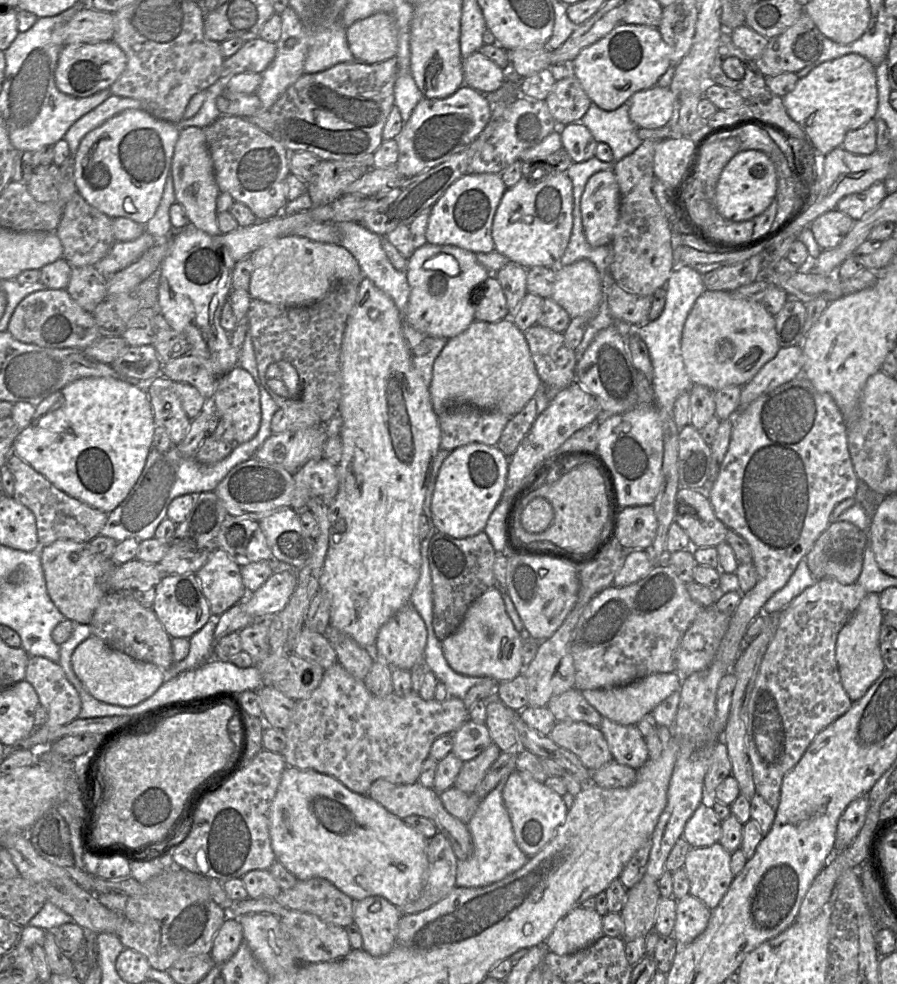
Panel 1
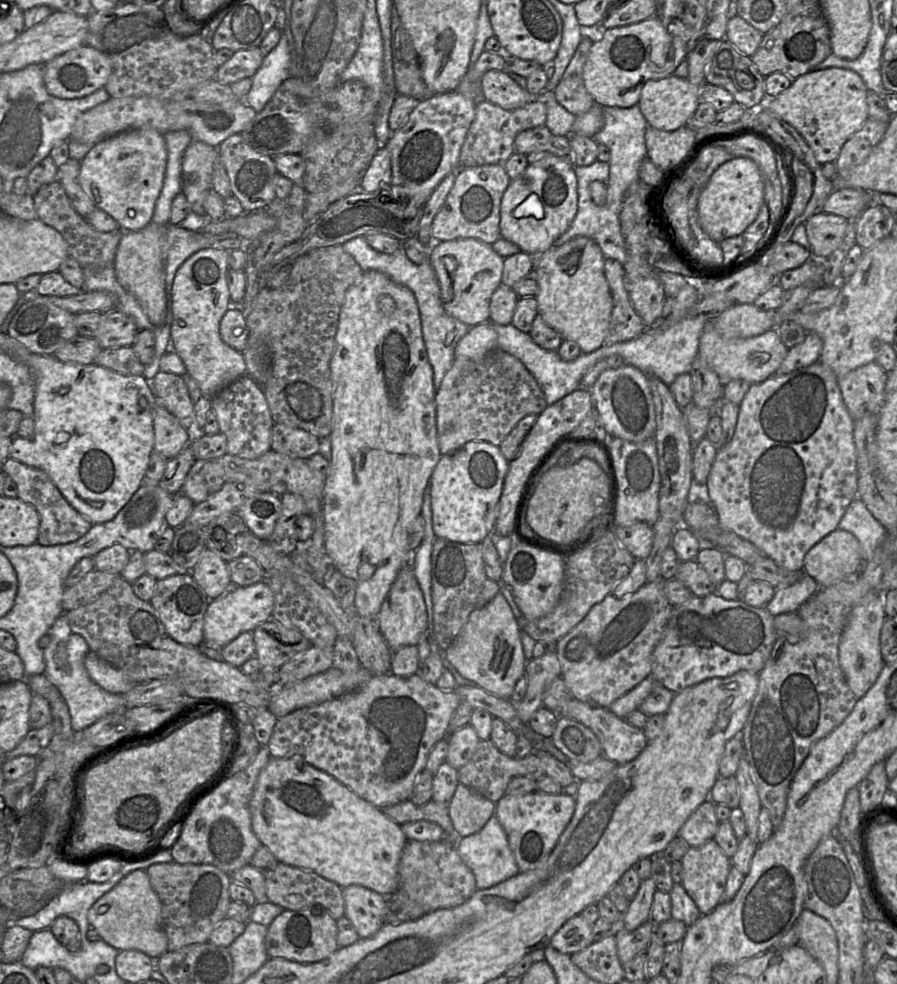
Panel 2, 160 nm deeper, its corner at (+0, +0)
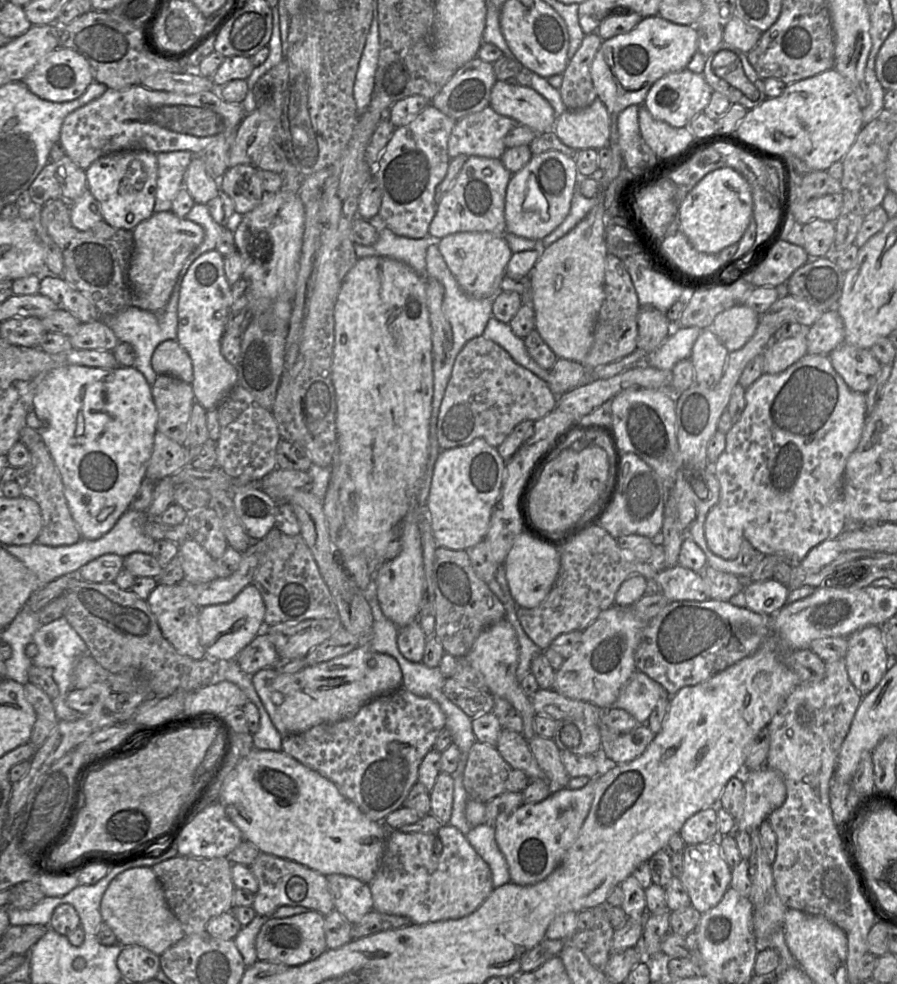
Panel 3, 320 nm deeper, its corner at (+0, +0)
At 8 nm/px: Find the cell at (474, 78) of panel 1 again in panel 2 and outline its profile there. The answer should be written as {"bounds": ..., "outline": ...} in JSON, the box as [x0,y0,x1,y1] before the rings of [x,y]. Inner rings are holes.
{"bounds":[482,70,537,110],"outline":[[[489,70],[482,77],[482,98],[505,110],[525,106],[537,97],[520,87],[505,71]]]}

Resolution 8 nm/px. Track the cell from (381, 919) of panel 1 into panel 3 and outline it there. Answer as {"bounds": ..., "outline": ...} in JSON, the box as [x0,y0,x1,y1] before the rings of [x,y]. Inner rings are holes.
{"bounds":[326,874,373,924],"outline":[[[330,874],[326,878],[335,911],[350,924],[359,922],[373,910],[372,893],[368,883],[343,874]]]}

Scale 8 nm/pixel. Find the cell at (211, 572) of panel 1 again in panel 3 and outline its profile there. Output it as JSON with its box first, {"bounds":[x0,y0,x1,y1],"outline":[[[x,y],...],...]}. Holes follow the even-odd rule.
{"bounds":[177,537,217,583],"outline":[[[188,537],[177,544],[185,580],[206,583],[217,578],[215,560],[198,542]]]}

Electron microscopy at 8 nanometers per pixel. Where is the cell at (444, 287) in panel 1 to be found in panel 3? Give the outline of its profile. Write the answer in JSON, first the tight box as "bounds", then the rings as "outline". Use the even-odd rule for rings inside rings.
{"bounds":[437,232,513,298],"outline":[[[459,232],[440,239],[437,247],[466,294],[475,298],[493,298],[501,291],[500,283],[513,254],[504,235],[490,232]]]}

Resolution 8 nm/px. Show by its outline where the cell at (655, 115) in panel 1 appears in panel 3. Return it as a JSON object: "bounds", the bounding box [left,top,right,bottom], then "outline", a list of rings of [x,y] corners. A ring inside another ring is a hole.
{"bounds":[643,68,713,127],"outline":[[[686,68],[659,78],[649,89],[643,105],[656,120],[674,127],[689,127],[690,122],[709,104],[712,92],[713,89],[702,74]]]}

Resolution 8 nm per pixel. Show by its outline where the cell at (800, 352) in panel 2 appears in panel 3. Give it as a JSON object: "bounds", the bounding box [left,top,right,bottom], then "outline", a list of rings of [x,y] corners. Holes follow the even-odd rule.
{"bounds":[807,308,844,355],"outline":[[[833,308],[825,311],[822,316],[808,329],[807,354],[829,355],[840,344],[844,343],[844,324],[838,311]]]}

